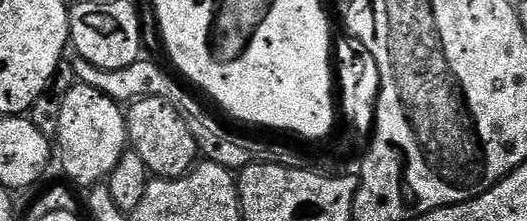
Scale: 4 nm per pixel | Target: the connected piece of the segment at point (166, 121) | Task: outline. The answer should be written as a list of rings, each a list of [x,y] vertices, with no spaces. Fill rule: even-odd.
[[[145,97],[125,110],[128,145],[144,161],[149,172],[158,179],[184,177],[193,170],[200,154],[198,144],[184,119],[164,99]]]

